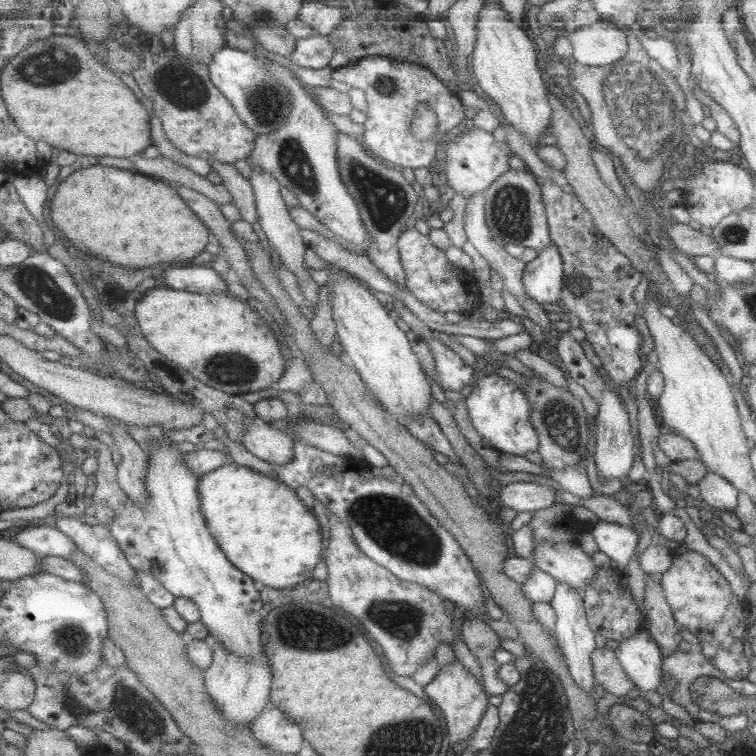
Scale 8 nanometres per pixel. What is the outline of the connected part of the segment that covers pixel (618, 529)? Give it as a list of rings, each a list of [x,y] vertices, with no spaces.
[[[600,521],[590,532],[596,540],[600,553],[608,555],[618,567],[628,568],[630,559],[636,554],[639,537],[628,526]]]

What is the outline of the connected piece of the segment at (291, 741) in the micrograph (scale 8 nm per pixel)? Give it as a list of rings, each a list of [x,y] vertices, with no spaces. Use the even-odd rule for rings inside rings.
[[[275,706],[266,709],[266,713],[254,722],[255,736],[272,747],[276,753],[297,754],[302,750],[302,744],[306,742],[306,734],[302,725],[296,724],[296,720]]]

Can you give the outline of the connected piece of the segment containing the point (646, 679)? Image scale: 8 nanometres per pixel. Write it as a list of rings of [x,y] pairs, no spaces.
[[[642,628],[619,643],[614,652],[628,678],[634,681],[634,686],[641,694],[645,691],[656,691],[660,680],[664,678],[664,657],[658,641],[650,636],[647,628]]]

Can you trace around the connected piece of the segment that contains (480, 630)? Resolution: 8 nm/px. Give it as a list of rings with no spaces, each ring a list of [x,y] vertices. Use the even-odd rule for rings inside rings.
[[[465,619],[462,628],[464,641],[481,663],[486,692],[491,697],[504,694],[510,685],[498,677],[500,664],[494,659],[494,653],[501,648],[500,636],[490,625],[479,619]]]

